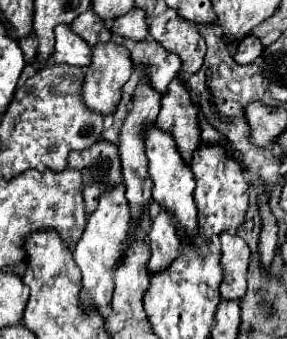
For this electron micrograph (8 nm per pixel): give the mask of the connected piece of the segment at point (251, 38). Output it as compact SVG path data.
M247 35L239 45L237 45L237 51L233 55L233 59L241 65L247 65L247 63L253 63L263 51L263 45L261 45L261 39L255 37L255 35Z

